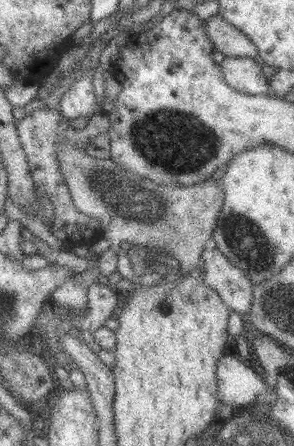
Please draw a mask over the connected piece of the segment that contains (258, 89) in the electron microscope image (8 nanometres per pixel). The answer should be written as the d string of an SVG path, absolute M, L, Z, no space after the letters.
M226 57L221 63L220 69L225 81L235 89L249 95L259 95L271 93L270 79L263 73L262 67L250 57Z

